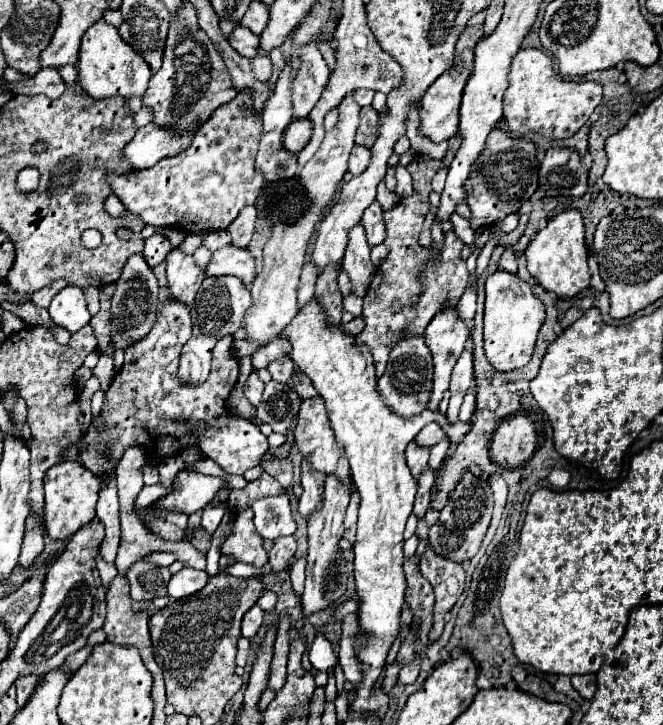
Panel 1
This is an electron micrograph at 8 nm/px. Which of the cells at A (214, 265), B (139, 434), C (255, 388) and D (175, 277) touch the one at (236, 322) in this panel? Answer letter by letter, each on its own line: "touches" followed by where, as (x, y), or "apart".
A: touches (230, 275)
B: touches (191, 323)
C: apart
D: touches (198, 291)

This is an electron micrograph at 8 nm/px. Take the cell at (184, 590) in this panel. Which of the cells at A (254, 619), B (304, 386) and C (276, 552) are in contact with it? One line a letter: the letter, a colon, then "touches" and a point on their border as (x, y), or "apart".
A: apart
B: apart
C: apart

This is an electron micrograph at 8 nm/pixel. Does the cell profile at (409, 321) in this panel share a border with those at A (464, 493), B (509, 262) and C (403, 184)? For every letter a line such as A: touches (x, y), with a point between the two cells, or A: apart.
A: apart
B: apart
C: touches (412, 184)

